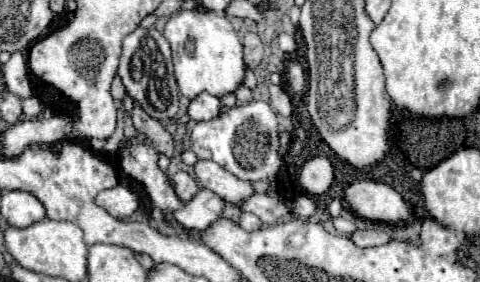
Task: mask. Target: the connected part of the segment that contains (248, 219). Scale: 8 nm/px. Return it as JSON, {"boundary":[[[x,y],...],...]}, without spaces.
{"boundary":[[[243,212],[243,214],[241,214],[241,220],[239,220],[239,226],[245,228],[245,230],[257,230],[257,228],[261,228],[263,224],[261,224],[261,220],[259,220],[255,214]]]}

